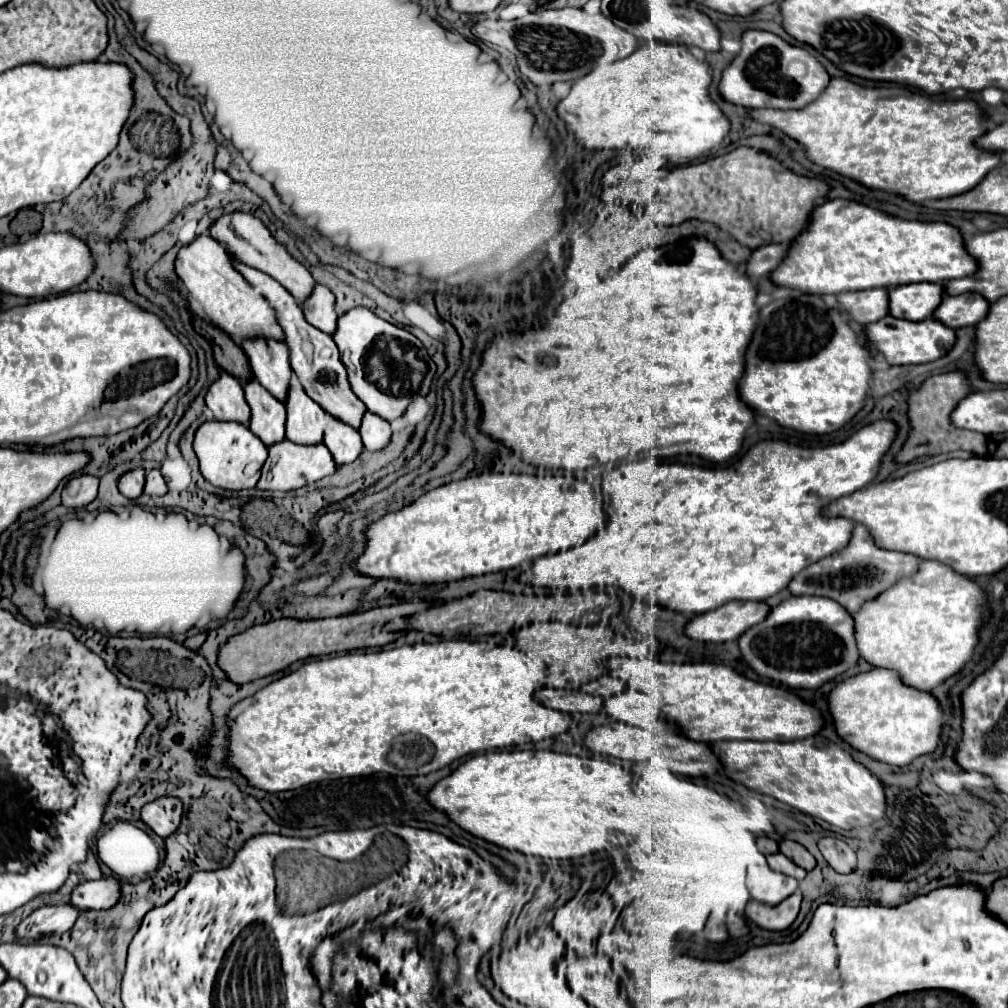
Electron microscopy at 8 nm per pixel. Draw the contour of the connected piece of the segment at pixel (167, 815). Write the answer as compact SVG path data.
M162 796L148 802L142 808L142 820L162 838L176 832L182 820L182 800L172 796Z

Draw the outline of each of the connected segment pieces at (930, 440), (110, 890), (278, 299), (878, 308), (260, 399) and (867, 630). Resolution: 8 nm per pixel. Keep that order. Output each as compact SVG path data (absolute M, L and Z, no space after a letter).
M958 370L926 378L924 384L908 398L908 406L910 406L908 416L912 422L912 432L910 432L904 448L896 454L896 460L910 462L918 456L942 454L942 452L952 452L952 450L970 450L978 456L986 456L988 454L986 436L982 436L980 432L966 432L962 428L954 428L954 424L950 424L950 412L954 412L958 402L962 398L966 398L970 392L972 392L970 378Z
M104 876L100 880L86 880L78 884L72 892L72 904L80 910L106 910L112 908L120 900L120 884L112 876Z
M238 264L238 272L242 272L242 276L246 276L246 280L250 284L260 288L260 292L276 308L278 322L286 332L286 346L290 350L290 364L292 364L292 370L298 376L304 392L316 404L320 404L324 412L328 412L330 416L334 416L334 418L342 420L344 424L350 424L352 428L358 430L362 416L368 410L362 404L362 400L358 400L358 396L354 396L354 390L350 388L346 366L342 366L340 352L338 352L338 346L334 344L332 336L326 332L318 332L318 328L314 328L312 324L306 324L306 318L302 316L302 308L296 304L292 294L282 284L278 284L272 276L266 276L264 272L258 272L256 268L250 268L250 266L244 268L244 264Z
M870 288L862 292L842 292L836 296L836 302L842 310L848 310L852 318L860 324L872 324L888 316L890 310L890 290Z
M250 380L244 386L246 400L252 410L250 430L266 444L278 444L278 440L286 440L286 408L282 402L274 400L266 388L262 388L256 380Z
M926 560L924 564L920 564L920 570L914 576L900 580L898 584L894 584L894 588L866 602L852 616L856 622L858 650L864 660L874 664L876 668L898 670L908 686L932 690L950 676L958 674L972 660L974 650L980 642L980 630L984 626L986 610L988 594L982 586L978 586L970 576L962 576L942 562Z

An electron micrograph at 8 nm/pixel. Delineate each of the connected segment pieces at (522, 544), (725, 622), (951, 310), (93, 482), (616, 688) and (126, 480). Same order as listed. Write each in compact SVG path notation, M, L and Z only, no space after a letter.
M480 474L430 490L410 506L390 512L368 528L368 548L356 562L368 576L400 578L404 582L432 584L468 576L500 572L530 564L534 558L570 550L594 536L606 524L606 500L598 486L560 474Z
M728 602L722 608L696 614L688 622L686 634L702 642L738 640L742 632L766 620L770 610L764 602Z
M966 292L958 296L946 296L938 306L938 310L934 312L934 318L958 330L962 326L978 324L980 320L986 318L988 310L990 310L990 302L984 296Z
M82 474L80 478L72 478L62 490L62 502L72 510L88 506L90 502L96 500L96 496L98 496L98 478L88 474Z
M600 676L592 682L588 682L582 690L588 694L598 694L602 698L610 698L614 694L622 694L626 690L626 684L622 684L622 680L614 680L614 676Z
M138 468L138 470L130 470L126 472L122 478L120 478L120 492L134 500L138 496L144 494L144 484L146 484L146 470L144 468Z

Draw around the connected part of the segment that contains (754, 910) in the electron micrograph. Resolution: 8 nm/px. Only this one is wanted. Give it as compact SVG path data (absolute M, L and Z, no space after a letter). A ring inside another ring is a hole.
M792 894L790 898L786 898L778 906L768 906L768 904L750 900L748 906L746 906L746 916L754 924L758 924L760 928L766 928L766 930L786 930L798 918L800 906L802 906L802 896L800 894Z

